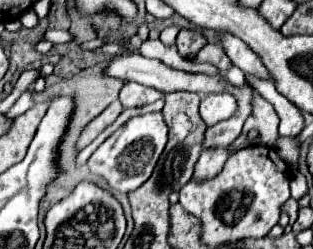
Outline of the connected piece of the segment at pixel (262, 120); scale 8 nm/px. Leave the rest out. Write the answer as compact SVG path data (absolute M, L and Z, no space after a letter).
M253 88L253 112L247 118L243 132L247 134L249 130L257 130L261 136L261 144L273 146L277 140L277 126L279 126L279 116L275 114L273 106L267 104L265 98L261 98L261 94L257 94L257 90Z

